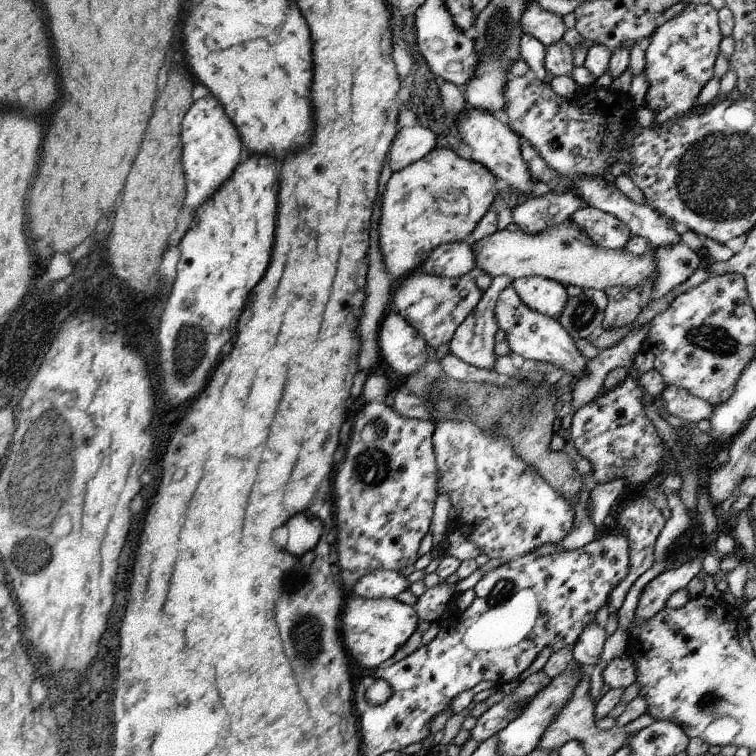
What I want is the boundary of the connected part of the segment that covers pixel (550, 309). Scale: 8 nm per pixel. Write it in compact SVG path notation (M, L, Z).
M541 276L517 278L511 286L515 288L517 296L521 298L525 306L551 318L557 318L569 300L563 284L559 284L557 280L541 278Z

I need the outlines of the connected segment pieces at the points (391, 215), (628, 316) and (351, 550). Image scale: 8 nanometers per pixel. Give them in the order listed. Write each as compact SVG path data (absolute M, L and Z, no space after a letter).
M431 150L425 158L415 162L413 166L407 166L407 170L395 172L387 184L385 192L381 194L381 218L379 218L379 250L383 254L385 270L391 274L393 284L399 284L407 274L413 270L419 270L423 260L431 250L437 250L439 246L453 244L453 242L465 242L469 240L471 232L477 228L481 218L487 214L487 208L491 206L495 198L495 186L493 176L473 160L463 160L453 150Z
M649 278L647 284L641 284L637 288L603 288L607 294L607 306L605 306L605 318L601 322L601 330L615 330L631 324L635 316L647 308L651 300L655 280Z
M381 402L363 406L353 422L343 464L335 474L335 522L339 526L337 572L345 586L355 586L363 576L377 570L401 570L417 560L417 546L427 534L433 500L437 498L439 468L433 444L435 424L409 420Z

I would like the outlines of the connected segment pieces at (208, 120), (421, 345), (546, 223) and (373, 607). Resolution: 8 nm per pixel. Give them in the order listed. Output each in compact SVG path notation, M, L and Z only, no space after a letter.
M211 94L195 100L191 110L187 110L187 118L183 118L183 174L187 174L187 200L183 204L191 208L191 214L195 214L211 194L217 194L223 182L235 172L235 166L239 166L243 144L239 138L233 120Z
M393 310L391 314L387 312L379 326L377 346L383 360L405 378L417 374L427 362L427 342L423 334Z
M545 194L541 198L529 198L521 206L511 204L511 214L513 222L519 226L519 232L527 236L537 236L549 228L561 226L563 222L569 220L575 210L585 208L587 204L569 194Z
M351 598L347 602L347 608L343 610L343 642L347 646L347 652L351 658L363 666L369 668L369 672L377 670L379 664L389 660L405 642L407 638L417 630L417 612L413 606L401 604L397 600L389 598Z

